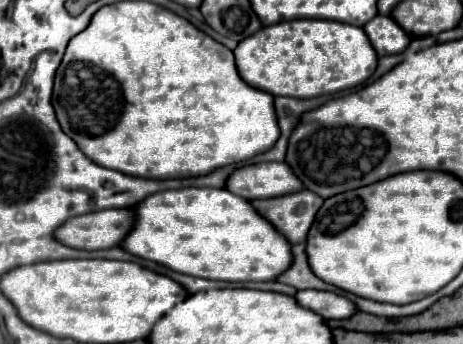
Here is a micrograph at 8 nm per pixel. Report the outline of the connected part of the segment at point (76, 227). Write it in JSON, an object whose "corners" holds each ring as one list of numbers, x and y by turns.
{"corners":[[98,210,70,218,56,230,54,238,64,246,80,250,114,248,130,232,132,222,132,210]]}

